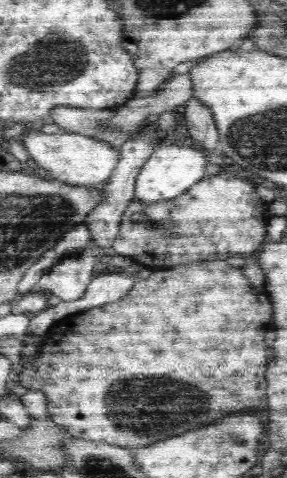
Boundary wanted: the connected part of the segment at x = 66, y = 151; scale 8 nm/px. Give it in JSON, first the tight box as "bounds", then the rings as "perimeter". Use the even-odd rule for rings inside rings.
{"bounds":[23,132,120,187],"perimeter":[[[29,132],[23,138],[23,144],[27,146],[31,158],[37,163],[37,167],[45,168],[53,179],[63,181],[67,185],[82,187],[101,187],[107,180],[111,179],[117,167],[120,152],[106,146],[105,141],[99,141],[89,135],[69,133],[61,134],[37,134]]]}

